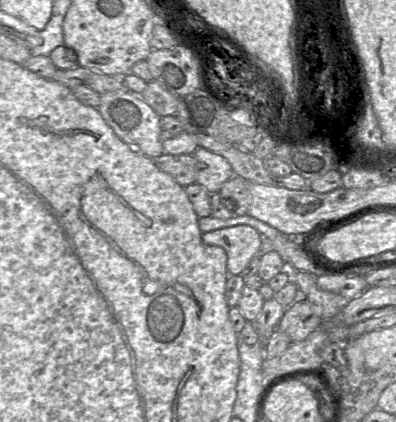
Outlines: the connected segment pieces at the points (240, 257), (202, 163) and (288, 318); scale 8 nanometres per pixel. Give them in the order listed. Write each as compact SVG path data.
M247 224L203 233L202 241L207 245L220 246L226 251L230 275L240 275L250 260L266 248L263 236Z
M203 147L192 154L195 159L196 183L212 193L219 193L222 184L235 174L230 163L222 156Z
M302 299L286 308L277 330L288 335L292 342L300 342L321 325L322 319L316 314L316 306Z

